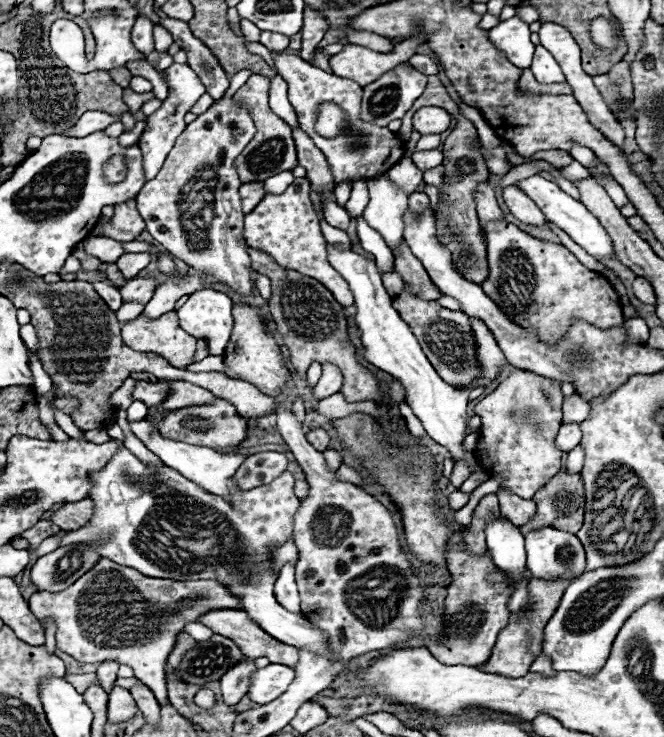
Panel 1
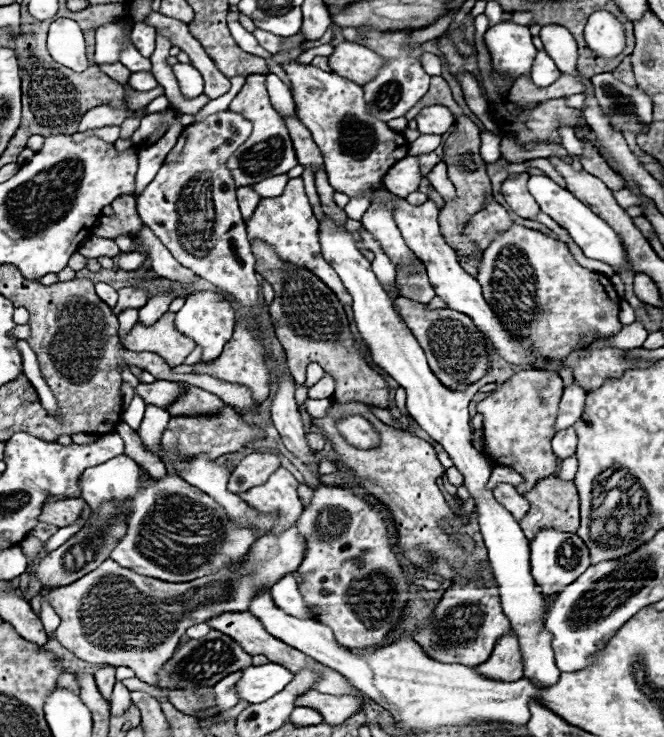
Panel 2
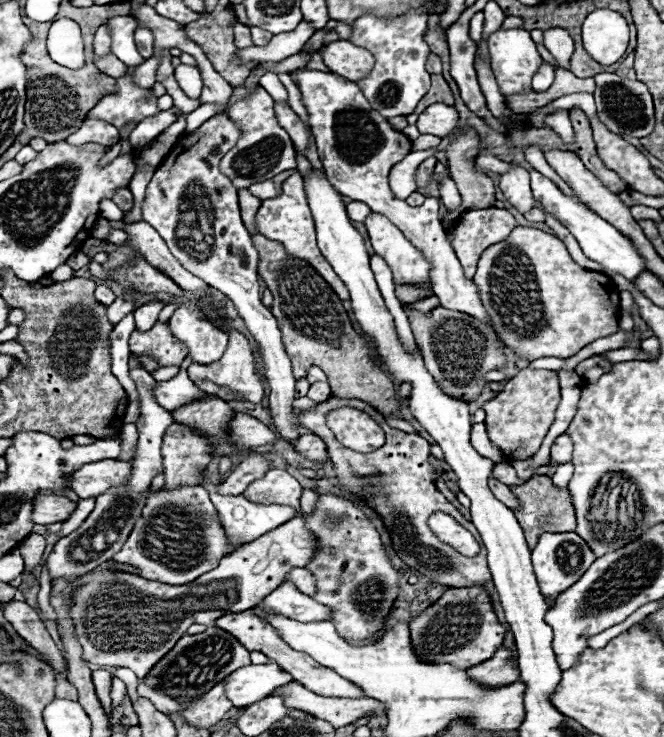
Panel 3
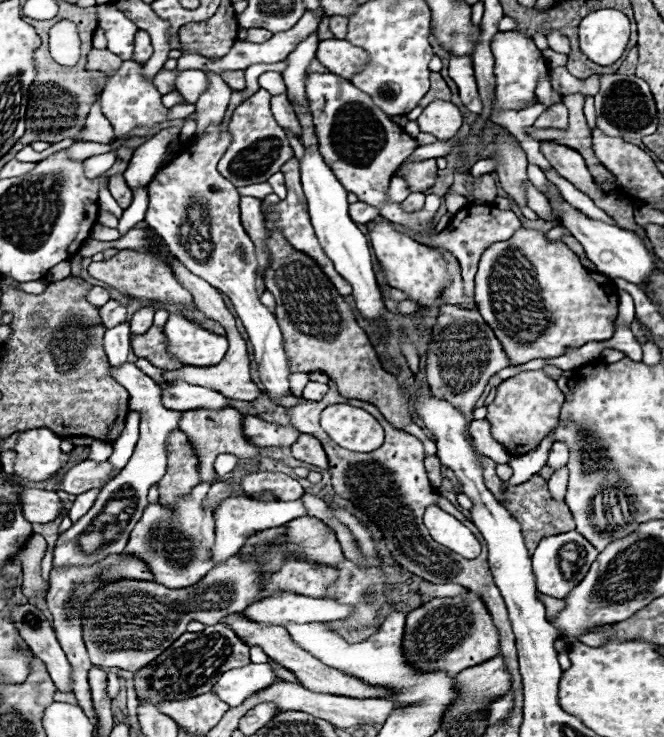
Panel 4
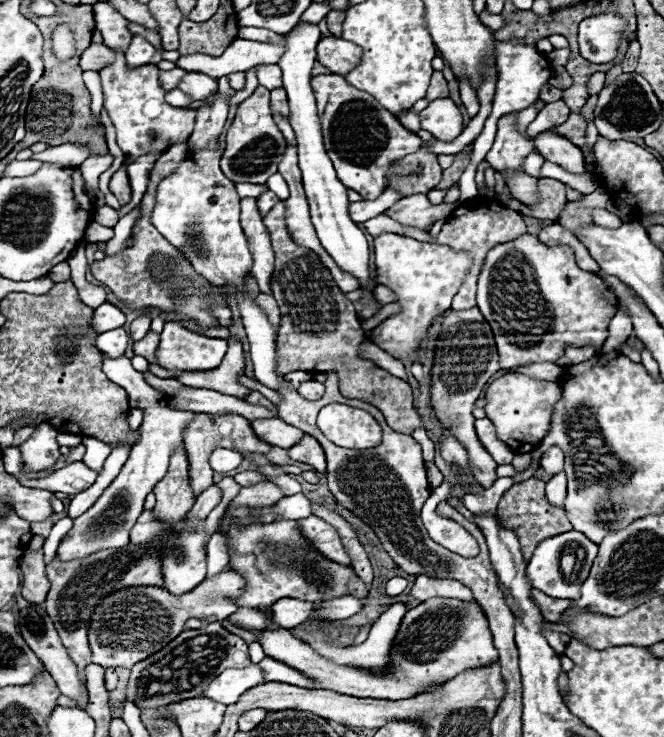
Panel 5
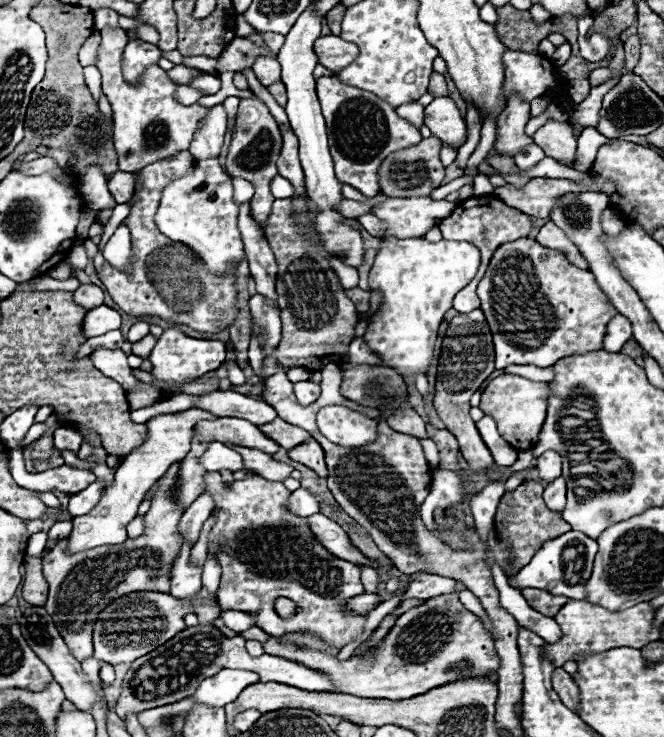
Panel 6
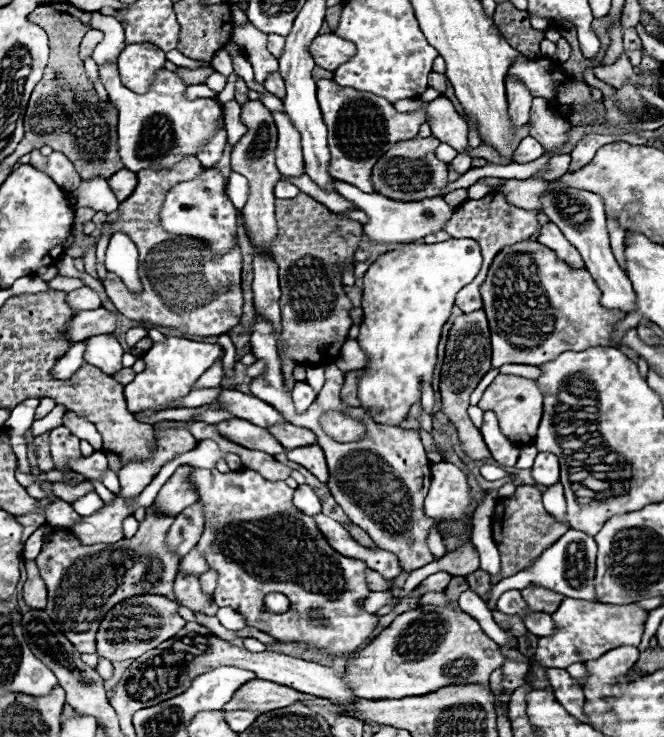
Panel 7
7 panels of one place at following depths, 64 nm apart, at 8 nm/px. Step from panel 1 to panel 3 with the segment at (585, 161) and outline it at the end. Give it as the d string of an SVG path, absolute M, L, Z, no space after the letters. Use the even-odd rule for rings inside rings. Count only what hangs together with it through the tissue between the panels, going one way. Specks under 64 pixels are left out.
M560 110L560 112L552 114L552 116L548 116L546 118L546 124L552 130L556 130L564 138L566 144L572 144L574 142L574 130L572 130L572 124L568 120L568 110Z

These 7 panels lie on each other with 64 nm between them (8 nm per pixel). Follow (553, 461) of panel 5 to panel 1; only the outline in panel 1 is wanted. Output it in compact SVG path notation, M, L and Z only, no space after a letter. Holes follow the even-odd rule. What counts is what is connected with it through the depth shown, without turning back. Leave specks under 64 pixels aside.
M562 424L558 438L556 438L556 444L562 452L570 452L572 448L576 448L580 444L580 438L582 438L580 424Z

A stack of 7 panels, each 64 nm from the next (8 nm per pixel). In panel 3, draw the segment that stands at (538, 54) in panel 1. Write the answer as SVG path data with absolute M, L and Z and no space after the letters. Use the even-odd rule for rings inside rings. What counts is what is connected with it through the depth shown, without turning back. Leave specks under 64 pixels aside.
M542 60L538 74L532 78L532 88L538 90L538 92L548 90L548 86L554 82L554 72L556 72L556 68L552 64L548 64L548 62Z

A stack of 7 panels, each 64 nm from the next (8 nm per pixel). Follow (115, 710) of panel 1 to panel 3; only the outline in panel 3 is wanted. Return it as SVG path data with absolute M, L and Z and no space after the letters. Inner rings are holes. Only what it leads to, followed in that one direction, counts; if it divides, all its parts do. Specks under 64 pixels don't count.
M114 678L114 680L112 680L110 696L112 696L112 708L120 706L120 704L122 704L122 700L128 696L128 694L126 694L126 686L124 686L124 682L122 682L120 678Z

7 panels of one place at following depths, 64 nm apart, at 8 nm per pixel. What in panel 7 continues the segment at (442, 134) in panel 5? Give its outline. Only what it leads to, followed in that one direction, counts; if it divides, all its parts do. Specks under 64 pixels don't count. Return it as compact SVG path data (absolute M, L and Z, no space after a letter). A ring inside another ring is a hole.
M438 96L428 104L426 122L432 128L432 136L436 136L444 144L450 144L458 152L464 152L468 144L468 126L448 98Z

